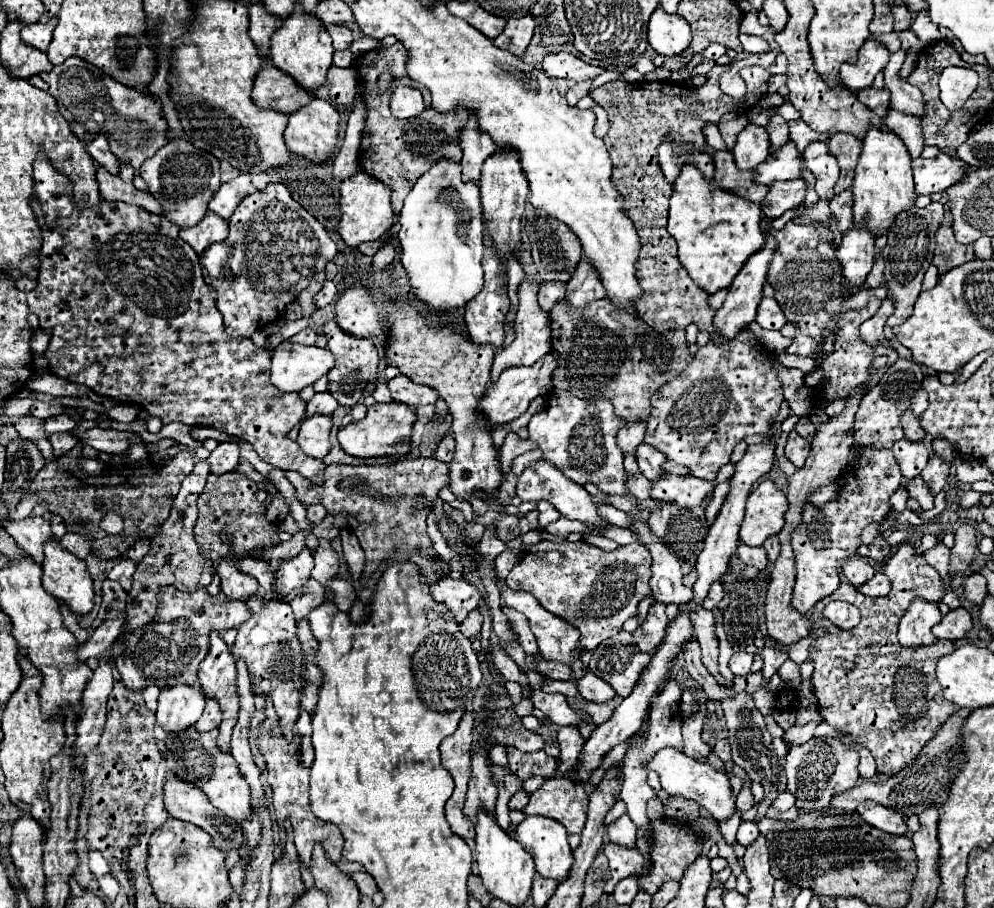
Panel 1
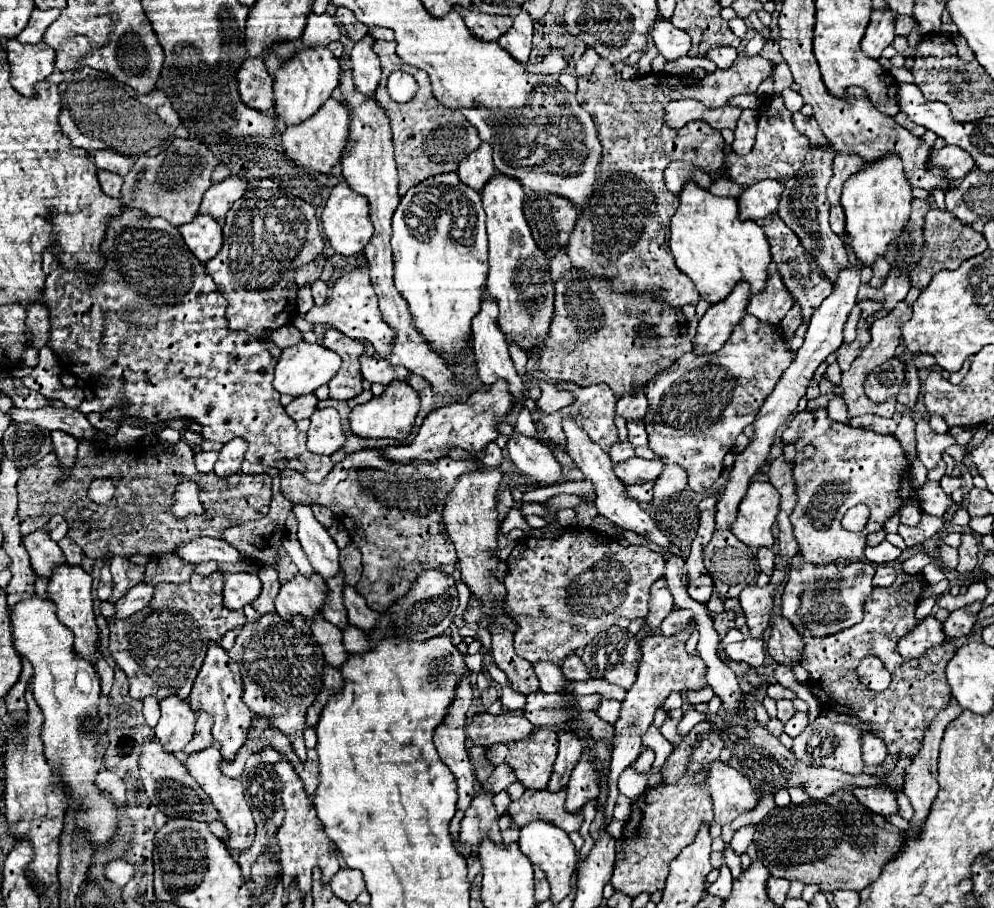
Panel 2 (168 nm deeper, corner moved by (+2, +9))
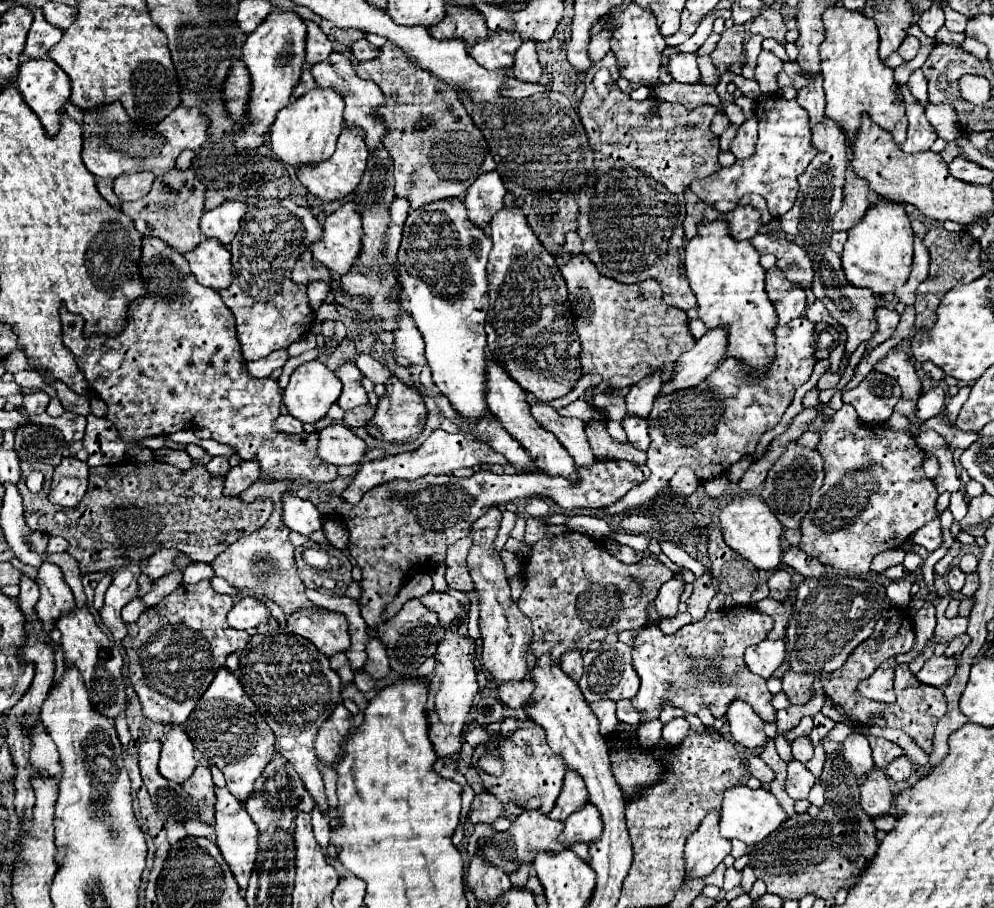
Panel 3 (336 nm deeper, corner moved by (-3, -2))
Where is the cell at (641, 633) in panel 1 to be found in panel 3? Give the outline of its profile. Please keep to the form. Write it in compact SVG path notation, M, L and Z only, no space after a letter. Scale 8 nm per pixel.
M672 578L660 588L660 594L654 600L660 616L674 616L678 612L678 604L680 604L680 596L684 592L684 584L686 584L684 578Z

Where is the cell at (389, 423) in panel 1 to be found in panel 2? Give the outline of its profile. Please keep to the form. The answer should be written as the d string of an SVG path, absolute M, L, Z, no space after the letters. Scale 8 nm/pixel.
M393 381L391 385L385 387L381 397L373 397L365 405L357 405L349 413L349 427L357 437L367 437L367 439L397 439L403 441L413 429L415 415L419 411L419 395L417 391L405 383L405 381Z

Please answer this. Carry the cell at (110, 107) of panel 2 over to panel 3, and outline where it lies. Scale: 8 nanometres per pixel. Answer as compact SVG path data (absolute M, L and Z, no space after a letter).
M104 106L96 110L84 112L84 150L82 160L86 168L94 176L122 176L122 174L134 174L134 172L154 172L156 176L162 176L170 172L176 164L176 158L182 150L196 150L208 140L208 120L196 112L196 108L184 108L178 106L168 118L164 118L154 130L140 130L136 124L126 116L124 108L122 116L118 116L118 124L108 124L108 110L114 106Z

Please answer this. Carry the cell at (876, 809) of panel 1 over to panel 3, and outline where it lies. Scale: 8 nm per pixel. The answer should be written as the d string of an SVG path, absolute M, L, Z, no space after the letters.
M872 770L862 786L860 786L860 806L868 816L878 816L878 814L888 814L892 812L892 792L890 792L890 782L882 770Z

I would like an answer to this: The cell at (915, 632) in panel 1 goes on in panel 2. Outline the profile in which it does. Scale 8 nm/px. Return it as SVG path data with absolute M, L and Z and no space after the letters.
M929 615L923 621L919 621L915 625L915 629L911 633L907 633L907 637L899 639L897 649L905 659L917 659L929 647L939 645L943 641L945 641L945 635L941 631L941 621L935 615Z

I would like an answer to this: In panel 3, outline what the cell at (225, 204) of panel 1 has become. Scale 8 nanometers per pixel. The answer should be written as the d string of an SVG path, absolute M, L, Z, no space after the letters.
M230 200L220 204L214 210L204 212L200 220L200 230L206 238L214 238L220 244L228 246L238 232L238 224L246 212L246 204L238 200Z

